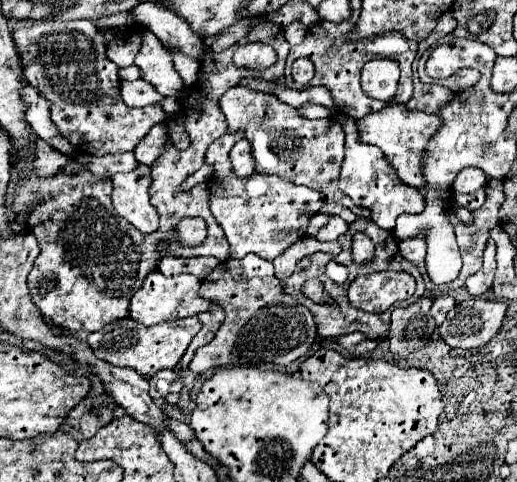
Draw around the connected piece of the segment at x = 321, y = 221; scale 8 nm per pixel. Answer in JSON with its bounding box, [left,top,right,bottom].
[307,213,329,237]

